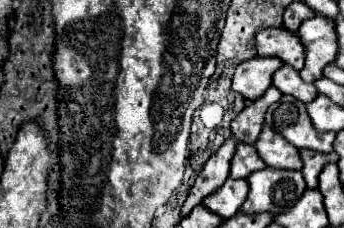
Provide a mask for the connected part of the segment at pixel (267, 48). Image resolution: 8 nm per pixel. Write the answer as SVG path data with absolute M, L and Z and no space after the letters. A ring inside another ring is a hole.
M267 28L261 30L255 38L257 56L275 56L281 58L285 64L293 66L297 72L303 68L305 60L305 48L293 32L287 32L285 28Z

